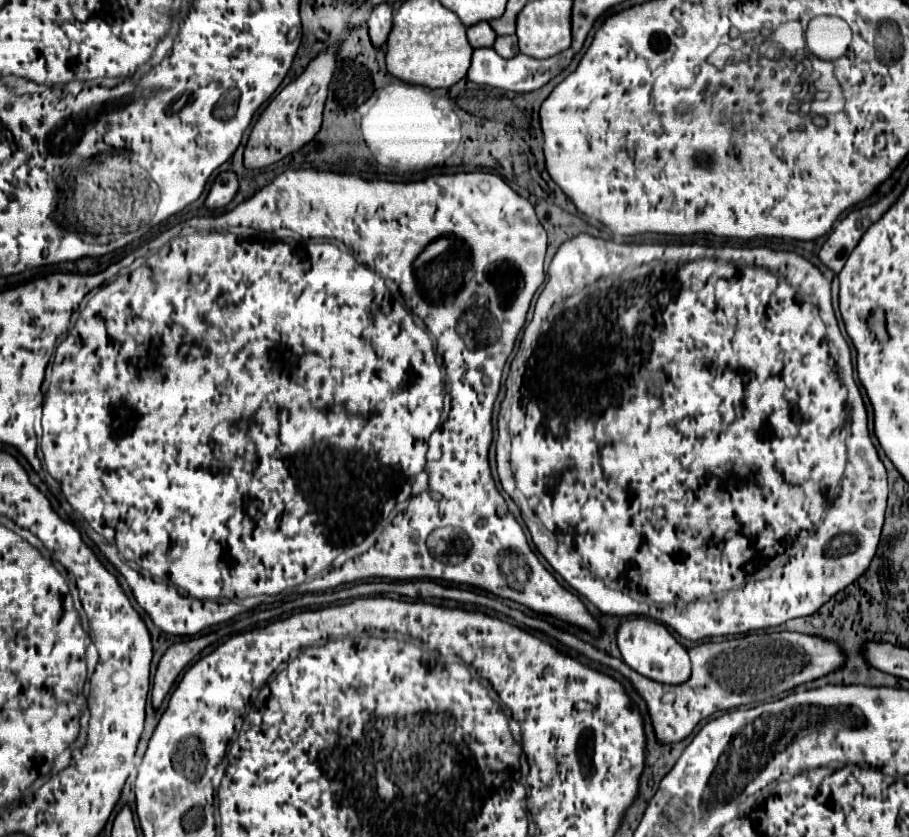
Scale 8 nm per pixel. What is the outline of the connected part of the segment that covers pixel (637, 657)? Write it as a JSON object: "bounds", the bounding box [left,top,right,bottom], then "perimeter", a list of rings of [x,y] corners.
{"bounds":[616,617,690,685],"perimeter":[[[646,617],[626,619],[616,629],[616,643],[622,653],[622,659],[634,671],[638,671],[640,675],[648,679],[678,685],[690,677],[690,659],[688,659],[686,649],[670,635],[670,631],[662,623],[656,623]]]}

